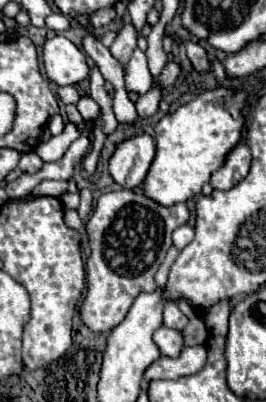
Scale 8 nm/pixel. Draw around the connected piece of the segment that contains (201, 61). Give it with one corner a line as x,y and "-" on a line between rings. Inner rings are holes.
187,42
187,58
191,60
193,68
201,74
209,72
209,60
207,60
207,52
203,46
199,46
197,42

